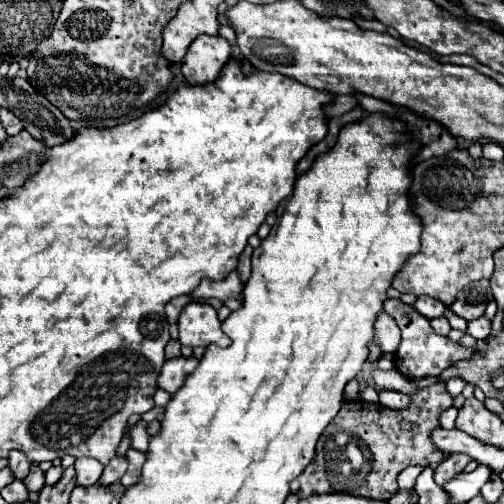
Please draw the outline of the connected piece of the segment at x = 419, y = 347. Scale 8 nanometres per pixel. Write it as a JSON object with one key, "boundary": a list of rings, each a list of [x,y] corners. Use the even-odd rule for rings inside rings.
{"boundary":[[[386,299],[384,311],[390,313],[396,319],[398,327],[402,329],[402,343],[396,351],[394,363],[396,363],[396,369],[404,377],[438,377],[444,369],[452,367],[460,359],[466,359],[474,353],[470,349],[464,349],[458,343],[452,343],[448,337],[436,335],[430,329],[430,321],[426,317],[422,317],[420,313],[416,313],[416,309],[412,305],[404,305],[400,299]]]}

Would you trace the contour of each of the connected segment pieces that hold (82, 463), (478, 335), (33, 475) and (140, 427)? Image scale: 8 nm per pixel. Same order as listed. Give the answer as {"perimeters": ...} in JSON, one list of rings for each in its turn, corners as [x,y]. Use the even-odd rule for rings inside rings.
{"perimeters":[[[[76,459],[74,467],[76,467],[76,483],[80,487],[94,485],[104,469],[96,459]]],[[[484,315],[480,319],[474,319],[474,321],[468,321],[468,333],[474,337],[474,339],[486,339],[492,331],[492,323],[490,319],[486,319]]],[[[32,465],[30,469],[30,475],[24,479],[24,485],[30,489],[30,491],[40,491],[44,487],[44,473],[38,465]]],[[[138,421],[132,429],[130,429],[130,439],[132,439],[132,449],[136,451],[146,451],[148,449],[148,439],[150,435],[146,433],[146,423],[144,421]]]]}

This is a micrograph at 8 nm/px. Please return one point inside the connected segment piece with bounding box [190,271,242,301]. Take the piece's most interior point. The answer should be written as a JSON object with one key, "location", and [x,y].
{"location":[231,286]}

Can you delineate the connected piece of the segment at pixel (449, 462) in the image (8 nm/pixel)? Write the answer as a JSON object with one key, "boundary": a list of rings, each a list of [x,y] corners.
{"boundary":[[[452,453],[448,455],[434,471],[434,479],[438,485],[446,485],[454,475],[462,473],[464,467],[472,461],[472,457],[464,457],[462,453]]]}

